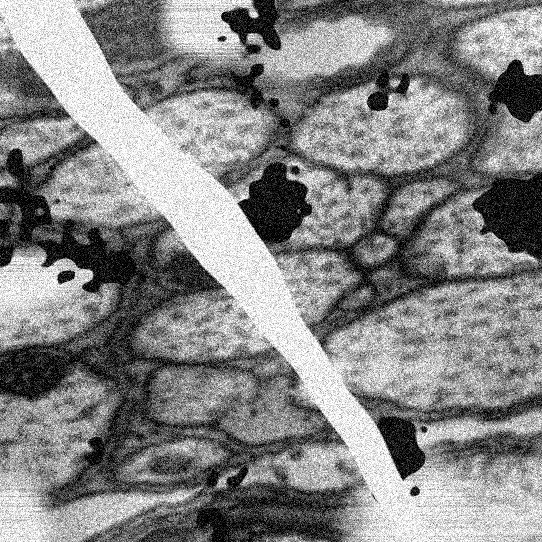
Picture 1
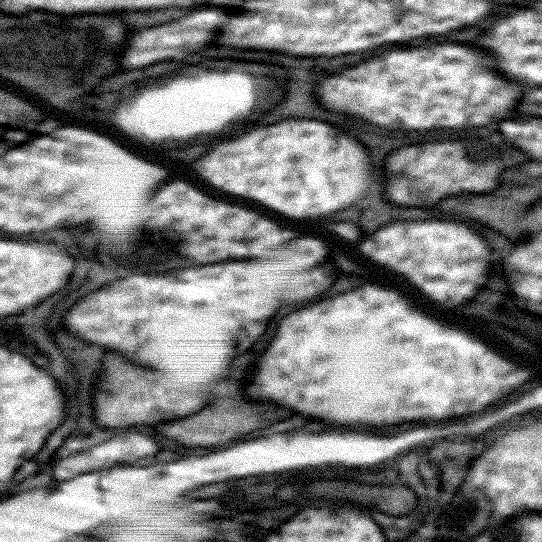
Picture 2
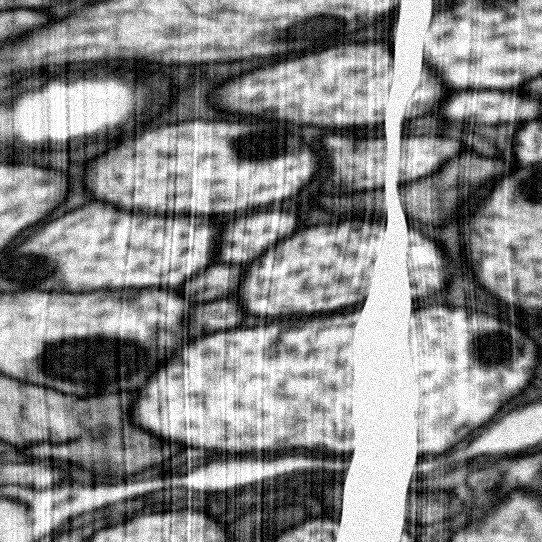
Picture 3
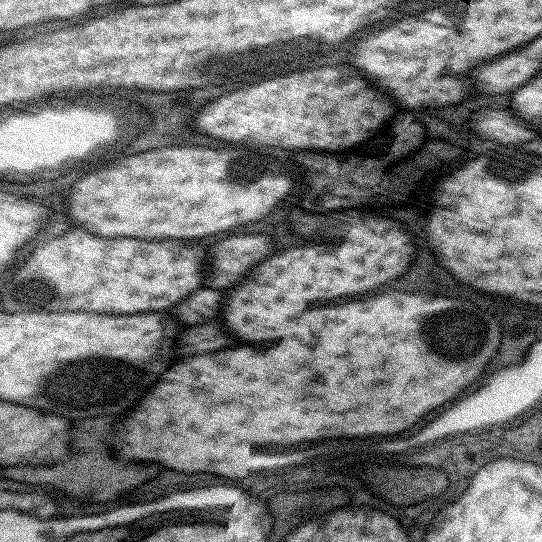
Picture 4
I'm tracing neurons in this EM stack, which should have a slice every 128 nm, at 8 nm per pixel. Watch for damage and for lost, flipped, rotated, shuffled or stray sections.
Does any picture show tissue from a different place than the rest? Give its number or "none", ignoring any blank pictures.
none

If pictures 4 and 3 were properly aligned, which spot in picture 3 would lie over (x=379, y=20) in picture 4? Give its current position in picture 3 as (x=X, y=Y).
(x=378, y=1)

